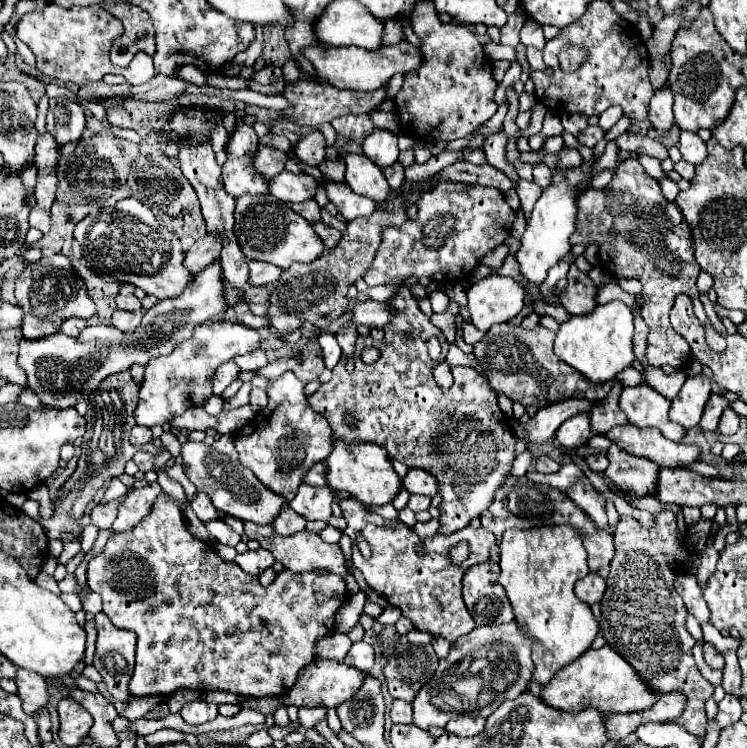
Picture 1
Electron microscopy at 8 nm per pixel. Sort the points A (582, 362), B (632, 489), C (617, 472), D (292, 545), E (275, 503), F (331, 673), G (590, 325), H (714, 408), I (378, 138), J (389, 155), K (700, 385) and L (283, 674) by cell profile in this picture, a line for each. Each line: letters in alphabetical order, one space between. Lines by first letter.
A G
B C
D
E
F
H
I J
K
L

